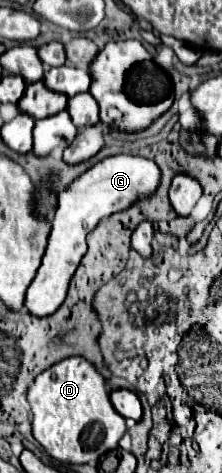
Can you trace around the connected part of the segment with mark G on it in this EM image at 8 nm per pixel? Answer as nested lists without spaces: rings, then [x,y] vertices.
[[[117,154],[97,162],[91,170],[79,176],[67,190],[57,198],[57,212],[53,218],[53,228],[49,234],[49,246],[45,250],[41,268],[31,282],[25,298],[25,306],[31,314],[43,318],[53,314],[65,300],[69,280],[77,270],[79,260],[87,250],[87,234],[105,218],[131,206],[139,196],[149,196],[159,186],[161,172],[153,160],[139,158],[133,154]]]

